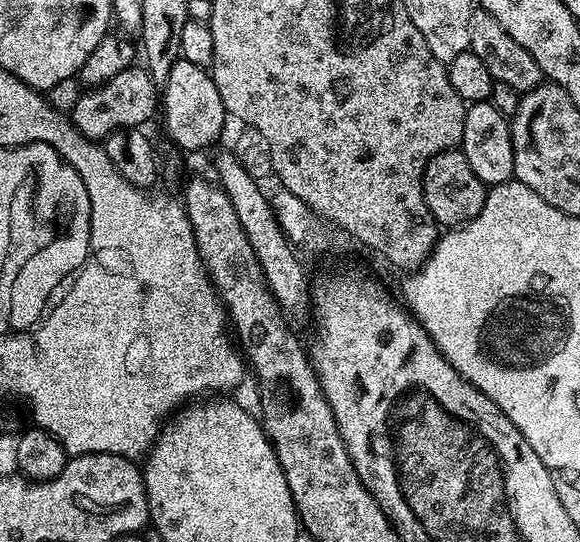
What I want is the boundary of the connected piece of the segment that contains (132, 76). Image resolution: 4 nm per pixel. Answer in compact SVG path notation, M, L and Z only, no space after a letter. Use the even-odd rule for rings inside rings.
M132 64L124 72L112 76L104 84L87 89L74 102L74 111L68 117L74 127L85 136L95 140L105 140L117 130L132 130L145 127L150 117L155 117L160 106L160 88L152 76L141 65Z

